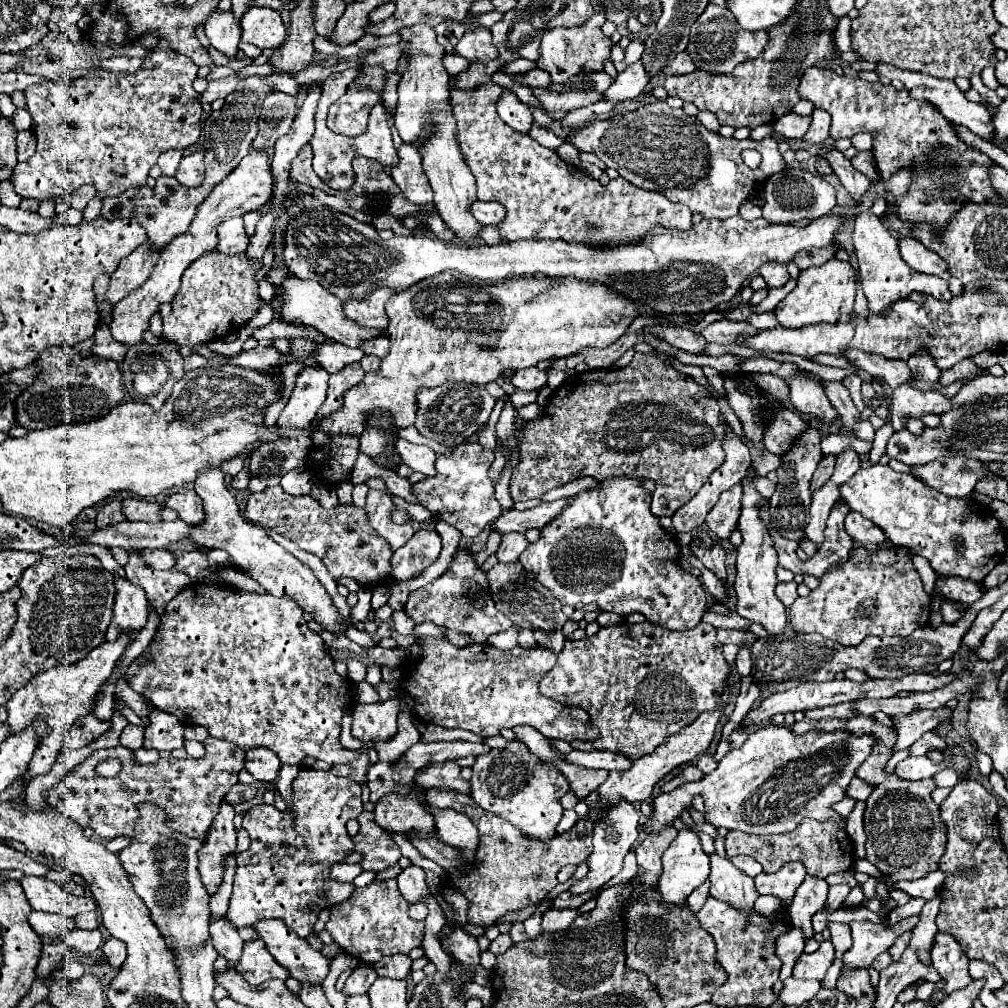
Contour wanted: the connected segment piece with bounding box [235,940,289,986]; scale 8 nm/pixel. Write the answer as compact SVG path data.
M263 940L245 942L243 956L237 962L235 970L251 986L259 986L261 982L265 982L269 978L281 978L281 980L287 980L289 978L289 972L285 972L285 968L281 968L277 964L277 960L273 960L273 956L269 956Z

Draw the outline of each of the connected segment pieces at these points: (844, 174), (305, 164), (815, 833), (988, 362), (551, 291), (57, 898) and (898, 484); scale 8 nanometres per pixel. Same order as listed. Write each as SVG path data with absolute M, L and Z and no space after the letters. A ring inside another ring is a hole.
M837 150L829 152L829 154L827 154L827 160L831 162L833 172L835 172L837 178L841 180L843 188L851 194L851 198L853 198L857 204L861 204L861 196L865 194L865 188L869 188L869 184L871 184L869 178L865 178L859 170L855 170L855 168L851 166L851 162L849 162L847 158L843 158L843 154L837 152Z
M305 144L305 148L301 148L301 152L297 154L297 158L291 162L291 170L289 170L289 176L291 180L297 180L301 184L307 184L307 186L313 186L313 188L319 188L319 190L325 190L327 194L333 194L333 196L345 196L345 192L335 192L332 190L313 172L312 167L313 152L310 144Z
M811 820L811 828L799 826L793 832L775 834L775 836L749 836L745 832L729 832L725 838L725 848L727 848L727 856L749 854L763 866L763 872L767 874L777 872L787 862L801 862L811 876L827 878L829 874L849 870L855 862L853 842L845 832L843 820L827 820L827 822Z
M983 352L983 354L977 354L977 356L973 356L973 362L975 362L977 366L981 366L983 370L987 370L987 368L991 368L993 364L997 364L997 354Z
M441 272L437 276L431 276L431 278L425 278L421 282L417 282L415 286L411 286L409 290L405 290L403 294L393 294L389 298L389 302L385 304L385 312L387 312L387 318L389 318L389 326L387 326L387 332L389 332L389 340L391 340L391 352L387 358L381 360L381 368L375 372L375 374L365 374L363 382L353 386L349 392L345 392L345 406L335 412L333 416L325 418L319 422L319 428L323 432L333 432L333 434L353 434L353 436L359 436L361 430L365 428L367 422L367 414L371 408L387 408L391 412L391 419L395 428L388 430L388 432L397 433L401 428L407 428L407 426L413 426L415 424L415 418L417 418L417 404L415 404L415 394L419 392L419 388L427 386L427 388L435 388L435 386L441 386L445 382L467 382L467 384L489 384L493 380L497 380L497 376L501 372L509 372L509 370L521 370L521 368L531 368L547 358L567 358L567 356L573 356L573 354L579 354L581 348L607 348L611 346L613 342L617 342L625 330L631 326L631 322L635 318L639 318L643 314L643 308L639 306L639 302L633 302L629 300L627 296L619 294L619 292L613 292L611 288L607 288L605 284L601 282L583 282L583 280L549 280L549 278L517 278L517 280L505 280L503 284L479 284L479 280L473 280L473 278L467 278L463 274L455 274L455 272Z
M25 876L21 880L21 886L23 886L25 896L27 896L33 910L57 912L57 914L63 914L63 916L77 916L81 912L89 912L89 910L97 908L93 898L71 896L57 882L51 882L51 880L45 880L45 878Z
M869 466L861 468L855 472L855 476L841 486L841 496L847 500L849 508L877 524L887 538L895 546L903 546L911 550L913 554L919 554L929 560L931 568L941 574L941 576L959 576L959 578L969 578L975 582L983 582L983 578L1005 558L1007 554L1007 542L1005 542L1005 532L1001 524L997 524L995 516L989 512L989 508L983 508L971 498L949 498L943 496L941 492L925 486L921 480L913 478L911 474L901 474L891 470L889 466ZM957 540L963 542L965 550L959 554L957 552Z

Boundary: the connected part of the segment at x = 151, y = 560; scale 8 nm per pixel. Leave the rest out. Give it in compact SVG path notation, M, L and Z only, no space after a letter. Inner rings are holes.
M145 548L145 550L141 550L141 560L155 570L169 570L175 566L173 552L165 550L165 548L153 548L153 550Z

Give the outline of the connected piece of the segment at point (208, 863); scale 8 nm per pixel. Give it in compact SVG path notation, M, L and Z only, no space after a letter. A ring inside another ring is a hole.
M227 802L221 804L217 818L211 824L211 832L203 848L199 848L199 874L201 882L205 884L207 892L213 896L223 882L225 874L225 858L235 854L237 846L237 832L233 826L235 810Z

